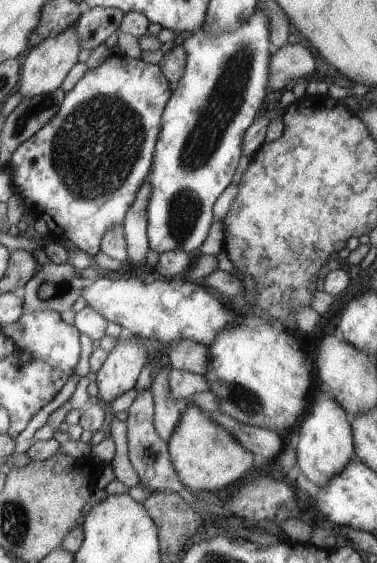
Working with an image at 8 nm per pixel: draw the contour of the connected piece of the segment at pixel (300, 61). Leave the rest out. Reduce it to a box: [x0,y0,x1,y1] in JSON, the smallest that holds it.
[269,43,318,96]

